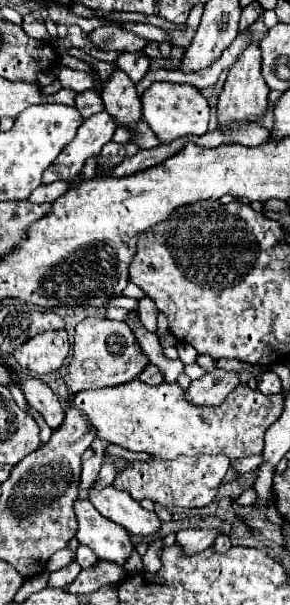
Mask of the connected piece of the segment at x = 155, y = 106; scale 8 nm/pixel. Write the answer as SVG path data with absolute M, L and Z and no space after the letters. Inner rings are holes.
M155 81L141 95L141 105L143 105L141 109L143 119L149 123L151 131L163 145L173 143L175 139L181 139L181 137L201 137L207 133L209 105L207 105L207 99L201 95L201 91L193 85Z

